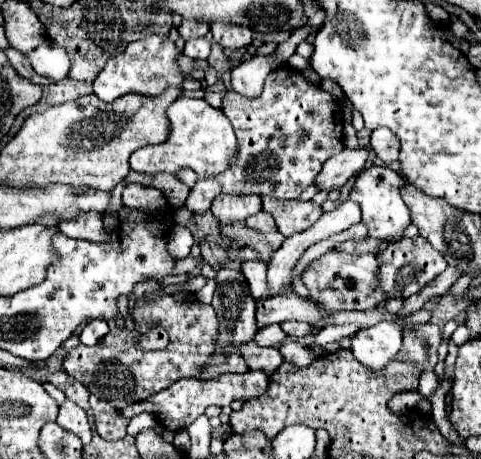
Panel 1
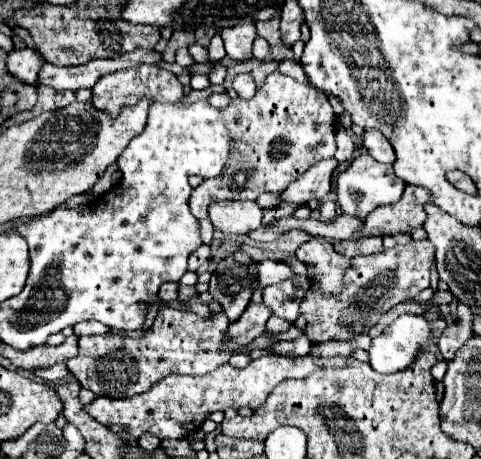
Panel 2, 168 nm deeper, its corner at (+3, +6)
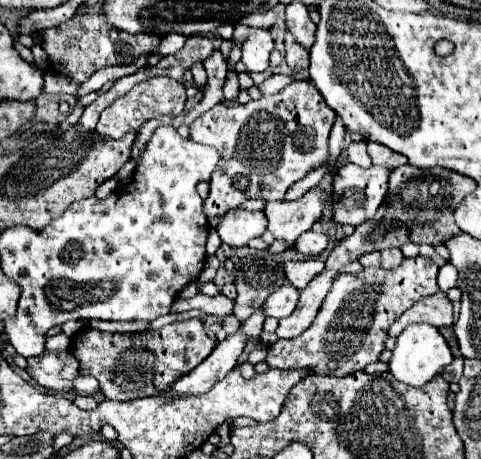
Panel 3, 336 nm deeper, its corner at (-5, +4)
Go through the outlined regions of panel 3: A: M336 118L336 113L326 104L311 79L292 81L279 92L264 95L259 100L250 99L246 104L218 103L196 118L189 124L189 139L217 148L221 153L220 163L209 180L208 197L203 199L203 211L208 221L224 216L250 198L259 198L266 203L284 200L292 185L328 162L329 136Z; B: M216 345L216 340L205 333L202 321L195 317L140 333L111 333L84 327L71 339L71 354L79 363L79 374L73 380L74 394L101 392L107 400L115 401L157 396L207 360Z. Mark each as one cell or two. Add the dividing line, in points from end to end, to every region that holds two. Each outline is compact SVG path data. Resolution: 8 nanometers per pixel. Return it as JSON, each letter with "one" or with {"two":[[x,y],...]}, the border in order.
{"A":"one","B":{"two":[[79,373],[91,375],[101,391]]}}

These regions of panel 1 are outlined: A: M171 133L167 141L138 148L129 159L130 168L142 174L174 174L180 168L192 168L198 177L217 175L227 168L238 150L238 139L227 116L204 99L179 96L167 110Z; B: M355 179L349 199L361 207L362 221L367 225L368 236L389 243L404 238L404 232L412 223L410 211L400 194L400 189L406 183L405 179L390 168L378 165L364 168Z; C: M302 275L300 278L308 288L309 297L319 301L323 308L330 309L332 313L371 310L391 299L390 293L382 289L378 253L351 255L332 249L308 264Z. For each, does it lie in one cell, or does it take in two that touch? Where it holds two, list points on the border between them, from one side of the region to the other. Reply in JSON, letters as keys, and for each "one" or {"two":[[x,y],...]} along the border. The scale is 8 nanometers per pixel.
{"A":"one","B":"one","C":"one"}

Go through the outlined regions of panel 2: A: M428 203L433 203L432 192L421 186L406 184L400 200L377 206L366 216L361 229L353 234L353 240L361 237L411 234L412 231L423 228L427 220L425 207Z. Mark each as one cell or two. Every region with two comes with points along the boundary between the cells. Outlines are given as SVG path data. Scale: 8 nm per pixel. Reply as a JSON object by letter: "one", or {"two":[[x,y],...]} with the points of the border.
{"A":"one"}

